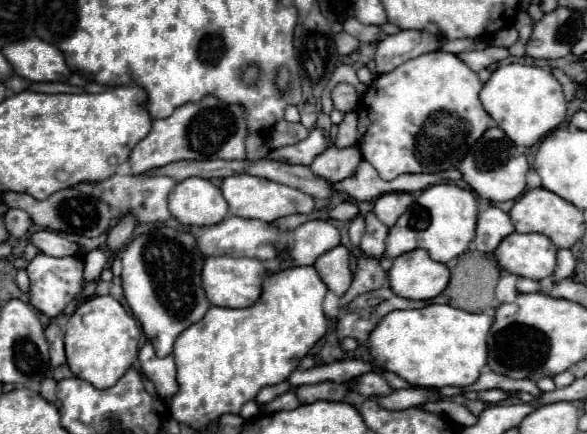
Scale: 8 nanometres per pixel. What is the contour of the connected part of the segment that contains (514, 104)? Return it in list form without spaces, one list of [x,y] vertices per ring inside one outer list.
[[[512,63],[498,67],[490,81],[484,83],[480,101],[496,125],[504,129],[504,133],[508,133],[508,137],[520,147],[532,147],[546,133],[556,129],[566,117],[566,99],[560,83],[550,71],[534,65]]]

